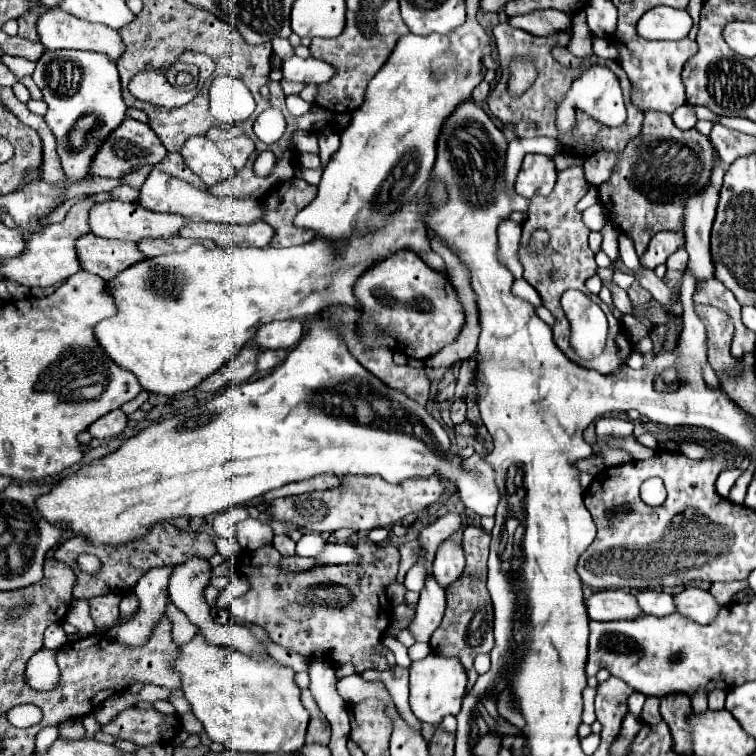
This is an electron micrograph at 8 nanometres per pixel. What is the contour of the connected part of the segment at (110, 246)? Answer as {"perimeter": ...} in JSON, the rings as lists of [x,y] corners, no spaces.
{"perimeter":[[[94,234],[78,238],[76,250],[82,268],[104,278],[106,282],[120,274],[120,270],[126,270],[128,266],[146,260],[136,242],[112,242]]]}

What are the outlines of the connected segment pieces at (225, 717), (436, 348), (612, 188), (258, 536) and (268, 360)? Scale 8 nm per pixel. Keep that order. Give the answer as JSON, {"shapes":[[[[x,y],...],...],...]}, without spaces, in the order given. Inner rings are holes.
{"shapes":[[[[200,632],[186,644],[180,644],[178,646],[178,656],[172,660],[172,668],[180,674],[180,680],[182,680],[182,694],[184,698],[190,702],[192,706],[192,712],[194,716],[202,722],[204,726],[204,732],[208,734],[208,738],[212,742],[220,742],[224,744],[226,748],[234,750],[234,752],[260,752],[260,754],[266,754],[266,752],[298,752],[302,746],[304,746],[304,736],[306,736],[306,726],[308,726],[308,710],[302,706],[300,702],[300,688],[296,686],[294,682],[294,670],[276,662],[274,658],[270,658],[268,654],[244,654],[240,650],[236,650],[234,646],[212,646],[210,642],[204,642],[204,638],[200,638]]],[[[400,250],[394,256],[382,260],[374,268],[370,268],[354,286],[354,296],[358,302],[358,336],[368,346],[386,346],[390,350],[402,352],[408,358],[430,358],[438,354],[444,346],[458,340],[464,328],[464,306],[450,284],[448,276],[432,270],[420,256],[410,250]],[[376,328],[386,330],[386,334],[376,334]]],[[[644,112],[642,130],[618,154],[610,178],[598,186],[600,202],[624,232],[632,238],[641,257],[652,236],[660,230],[676,230],[682,226],[682,210],[690,192],[698,192],[710,180],[714,156],[710,140],[698,130],[680,130],[664,112]]],[[[246,518],[246,522],[240,522],[236,526],[236,530],[238,530],[238,542],[244,550],[262,548],[262,546],[270,544],[274,538],[270,524],[254,520],[254,518]]],[[[264,350],[262,354],[260,354],[260,358],[258,358],[258,370],[260,372],[270,372],[270,370],[274,370],[280,362],[284,362],[284,358],[286,358],[286,350]]]]}

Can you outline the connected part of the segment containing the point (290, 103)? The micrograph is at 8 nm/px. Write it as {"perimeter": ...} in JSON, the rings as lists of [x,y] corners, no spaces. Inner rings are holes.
{"perimeter":[[[292,94],[292,96],[286,96],[286,106],[288,106],[288,112],[292,116],[302,116],[304,112],[308,112],[312,108],[312,104],[304,102],[298,94]]]}

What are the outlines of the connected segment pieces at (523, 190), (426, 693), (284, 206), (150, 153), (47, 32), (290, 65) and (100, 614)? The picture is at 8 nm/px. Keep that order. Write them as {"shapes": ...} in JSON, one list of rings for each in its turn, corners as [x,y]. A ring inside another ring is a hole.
{"shapes":[[[[526,154],[516,178],[516,192],[524,198],[548,196],[556,184],[556,168],[549,156]]],[[[428,654],[424,660],[412,662],[410,666],[410,706],[418,720],[428,724],[440,724],[444,716],[458,714],[462,698],[466,694],[468,676],[458,658],[444,658],[440,654]]],[[[302,178],[288,180],[288,188],[284,182],[280,182],[268,196],[264,222],[268,222],[276,234],[272,238],[272,246],[292,246],[292,244],[304,244],[314,238],[312,230],[300,230],[294,226],[296,214],[314,200],[316,186],[306,184]]],[[[126,118],[112,134],[110,138],[104,142],[104,146],[100,148],[100,152],[96,154],[96,158],[92,160],[92,174],[94,176],[104,176],[104,178],[122,178],[142,166],[148,164],[158,164],[162,158],[166,156],[166,148],[160,142],[160,138],[156,136],[156,132],[142,122],[136,122],[132,118]]],[[[52,8],[50,12],[46,12],[40,20],[38,20],[38,34],[40,34],[40,42],[48,48],[48,50],[88,50],[88,52],[100,52],[106,54],[112,62],[118,62],[118,58],[124,52],[124,42],[120,38],[120,34],[108,26],[102,24],[92,24],[92,22],[84,22],[60,8]]],[[[292,56],[290,60],[286,60],[282,64],[282,72],[284,72],[284,78],[286,80],[294,80],[294,82],[302,82],[302,84],[324,84],[328,82],[336,70],[322,62],[322,60],[316,60],[316,58],[298,58],[298,56]]],[[[104,594],[104,596],[96,596],[90,600],[90,614],[96,622],[96,626],[108,626],[118,618],[118,604],[120,604],[122,596],[120,594]]]]}

